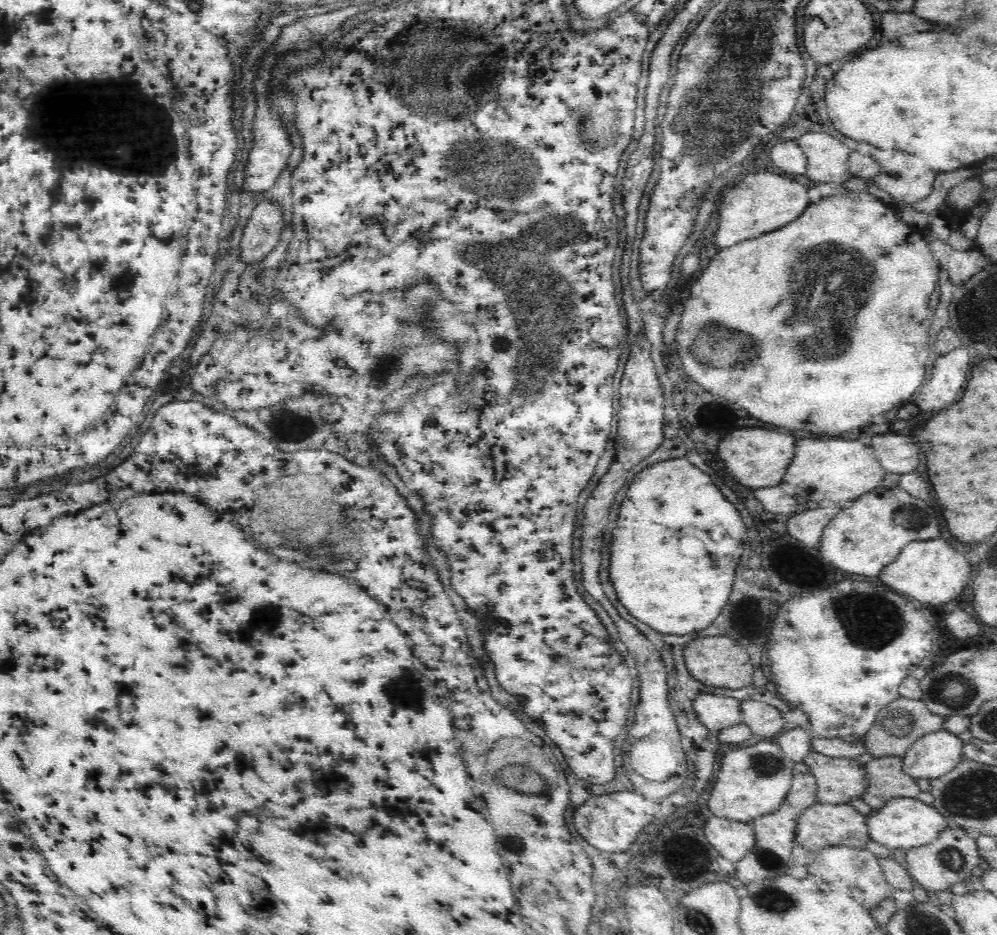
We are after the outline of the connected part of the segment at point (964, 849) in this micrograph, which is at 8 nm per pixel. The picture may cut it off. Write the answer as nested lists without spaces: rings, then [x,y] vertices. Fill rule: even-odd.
[[[961,827],[945,828],[935,841],[924,846],[907,849],[906,852],[907,871],[911,878],[927,891],[933,890],[938,895],[948,894],[950,885],[962,883],[965,878],[972,877],[972,870],[980,864],[980,858],[976,839],[970,837]]]

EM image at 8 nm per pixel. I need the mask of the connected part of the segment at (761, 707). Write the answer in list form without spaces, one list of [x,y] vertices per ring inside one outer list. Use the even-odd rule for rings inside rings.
[[[759,700],[740,701],[741,722],[747,724],[754,736],[776,738],[785,728],[786,721],[776,707]]]

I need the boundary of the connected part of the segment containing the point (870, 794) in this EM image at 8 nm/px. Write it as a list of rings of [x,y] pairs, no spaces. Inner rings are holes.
[[[883,756],[873,759],[862,765],[862,769],[868,786],[861,798],[874,811],[882,808],[890,799],[917,798],[921,792],[916,779],[904,772],[900,757]]]

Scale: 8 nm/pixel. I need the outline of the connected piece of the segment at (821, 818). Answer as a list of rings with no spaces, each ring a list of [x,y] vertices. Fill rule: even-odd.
[[[814,803],[805,808],[796,820],[796,834],[787,873],[796,878],[808,876],[808,866],[820,854],[823,848],[844,845],[866,849],[871,840],[867,825],[867,816],[854,809],[849,803],[828,804]]]

